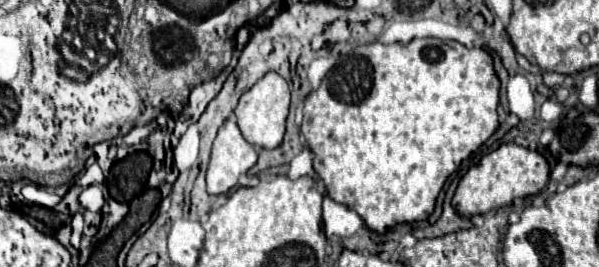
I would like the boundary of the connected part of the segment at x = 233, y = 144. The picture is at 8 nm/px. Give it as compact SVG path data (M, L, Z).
M226 120L212 146L212 158L206 172L206 186L208 194L228 194L236 184L240 174L246 174L258 160L258 154L252 144L248 144L236 120Z

